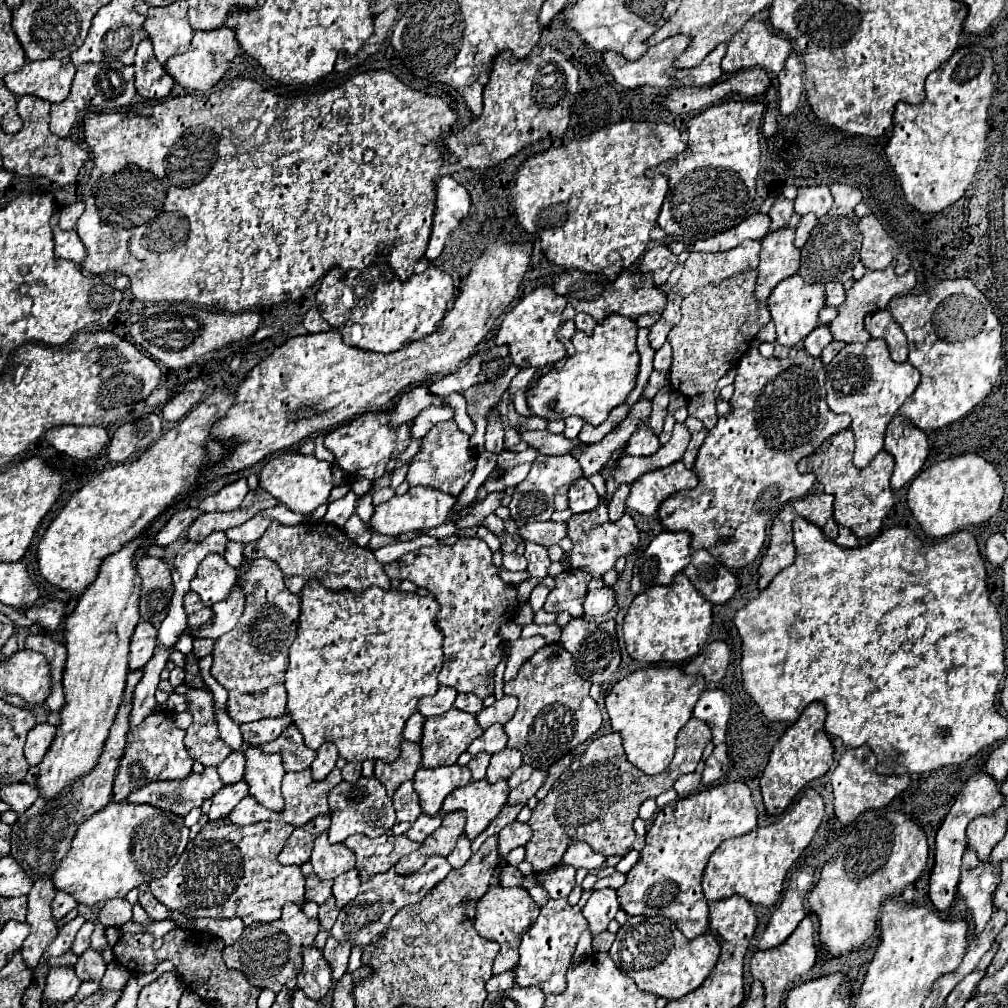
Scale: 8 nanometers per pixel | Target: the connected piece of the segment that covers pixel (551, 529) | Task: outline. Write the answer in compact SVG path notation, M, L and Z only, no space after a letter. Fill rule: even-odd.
M542 521L542 523L526 523L520 527L520 535L524 541L532 541L544 547L556 545L560 539L568 537L568 527L566 521L556 523L556 521Z

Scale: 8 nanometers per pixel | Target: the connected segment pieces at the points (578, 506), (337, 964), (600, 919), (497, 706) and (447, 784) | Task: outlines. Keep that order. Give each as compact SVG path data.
M580 477L580 479L576 479L576 481L570 485L568 499L570 499L570 509L572 509L574 513L590 511L590 509L594 509L594 507L598 505L598 501L600 501L594 485L592 485L586 477Z
M328 939L322 953L324 953L324 959L330 963L332 967L332 979L338 981L344 973L346 973L346 965L348 965L348 957L350 957L350 949L352 945L348 945L348 941L340 943L336 939Z
M614 889L592 891L590 899L582 907L582 913L590 923L590 933L596 937L598 933L606 931L608 923L614 919L618 909L620 909L620 905L618 905Z
M504 695L502 699L498 699L496 703L492 703L490 707L484 707L476 719L478 719L478 725L482 729L488 729L490 725L494 723L506 723L514 713L516 713L516 707L518 707L518 699L512 697L512 695Z
M458 763L450 767L436 767L436 769L420 767L414 775L414 787L420 795L422 811L426 815L438 815L446 795L458 787L468 785L470 781L472 781L470 769Z

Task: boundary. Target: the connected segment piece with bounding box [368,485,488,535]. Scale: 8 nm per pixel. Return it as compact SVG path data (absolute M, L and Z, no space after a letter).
M480 485L478 487L478 495L476 495L476 501L472 501L468 507L464 507L462 511L454 511L454 505L458 503L458 497L452 497L448 493L442 493L438 489L428 489L428 487L410 487L404 495L394 495L390 501L378 505L374 509L374 515L368 523L368 527L372 531L378 531L378 533L384 533L384 535L402 535L402 533L408 533L408 531L422 531L422 529L432 529L432 527L440 527L448 521L458 521L458 519L464 519L476 503L484 501L488 495L486 487Z

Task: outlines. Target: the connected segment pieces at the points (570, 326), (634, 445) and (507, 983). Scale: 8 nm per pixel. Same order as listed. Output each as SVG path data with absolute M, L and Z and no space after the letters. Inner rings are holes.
M564 321L560 331L558 331L558 339L564 343L566 351L568 351L568 357L574 355L574 345L572 345L572 335L576 333L576 327L574 327L574 321Z
M640 427L632 433L624 453L628 453L628 455L654 455L658 449L660 449L658 437L650 429Z
M506 971L502 975L492 975L486 983L486 991L488 993L496 993L496 991L506 991L514 987L514 973Z

